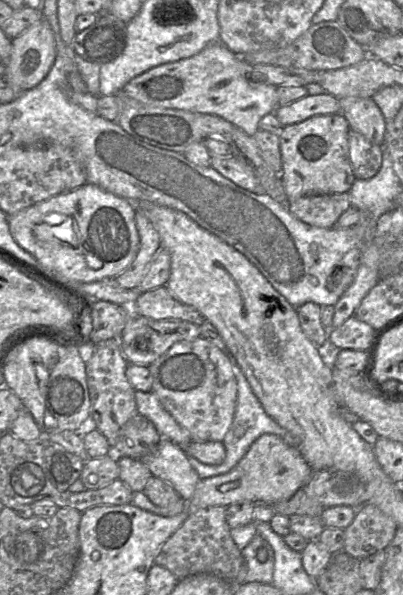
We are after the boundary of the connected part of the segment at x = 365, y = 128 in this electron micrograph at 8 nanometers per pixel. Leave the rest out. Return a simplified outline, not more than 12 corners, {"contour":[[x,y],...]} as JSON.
{"contour":[[373,98],[339,100],[350,129],[383,147],[386,122]]}

